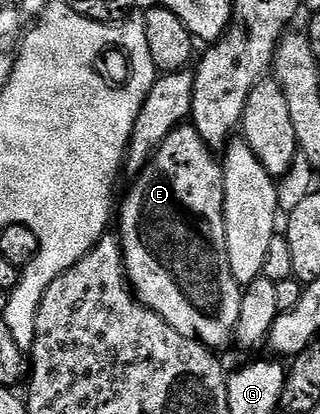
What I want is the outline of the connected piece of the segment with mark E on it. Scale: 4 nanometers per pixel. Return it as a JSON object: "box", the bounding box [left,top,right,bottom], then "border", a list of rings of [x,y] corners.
{"box":[117,123,244,350],"border":[[[190,123],[180,124],[169,134],[169,138],[165,138],[165,142],[161,142],[161,146],[156,150],[151,163],[145,166],[143,173],[134,177],[132,184],[135,185],[128,190],[127,197],[123,200],[123,209],[120,212],[118,209],[117,212],[117,224],[119,220],[117,232],[123,246],[123,265],[127,268],[127,283],[130,284],[135,298],[146,308],[153,310],[161,318],[165,318],[165,322],[173,326],[177,334],[204,344],[206,348],[220,350],[219,348],[225,347],[230,340],[232,343],[233,333],[241,318],[244,289],[235,280],[233,270],[230,269],[229,250],[226,246],[226,196],[223,193],[223,166],[217,158],[215,161],[215,156],[216,153],[203,141],[201,134]]]}

